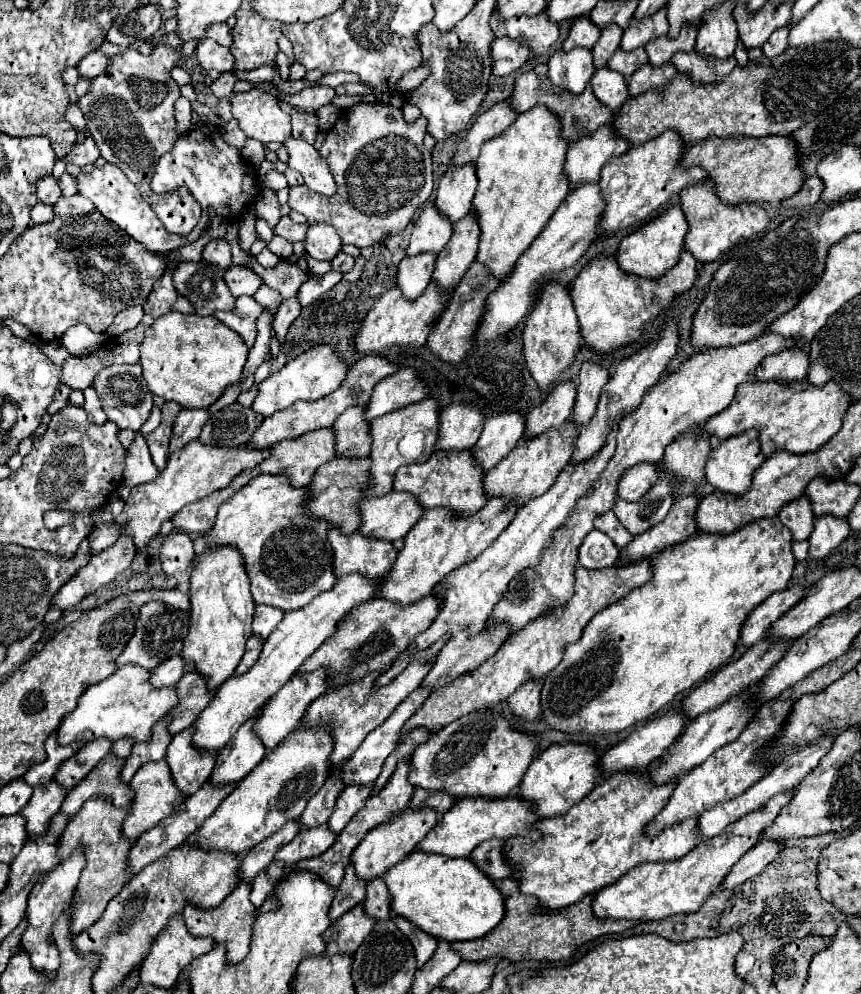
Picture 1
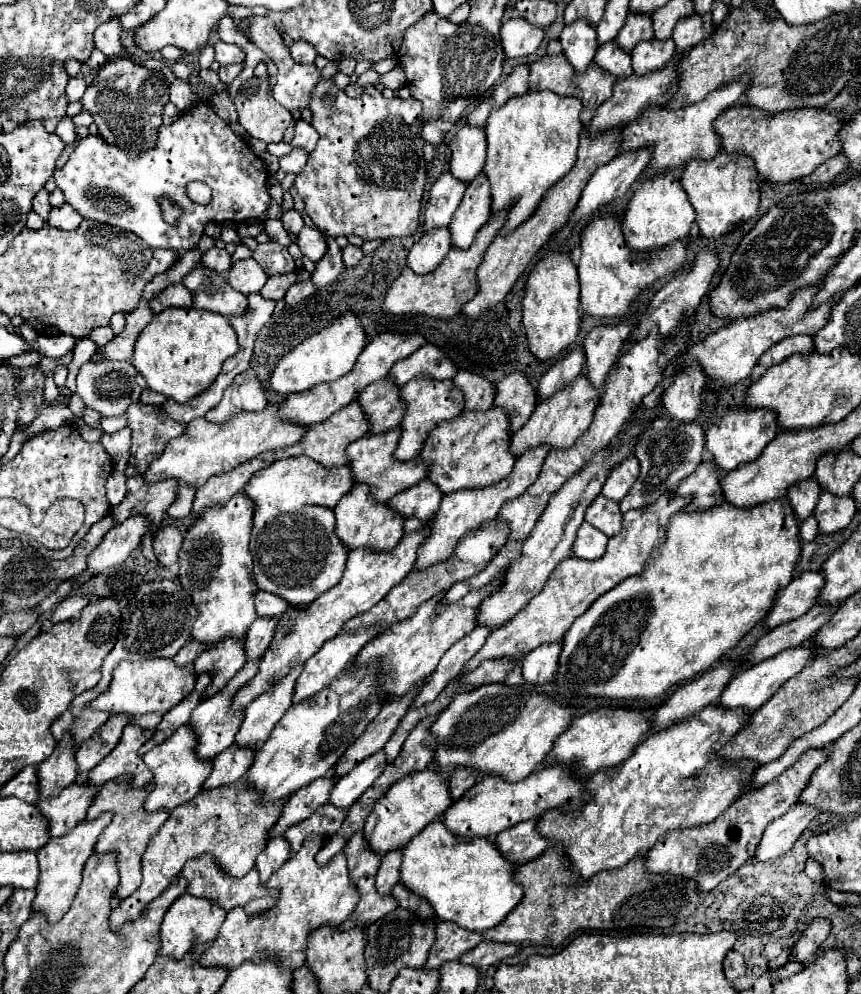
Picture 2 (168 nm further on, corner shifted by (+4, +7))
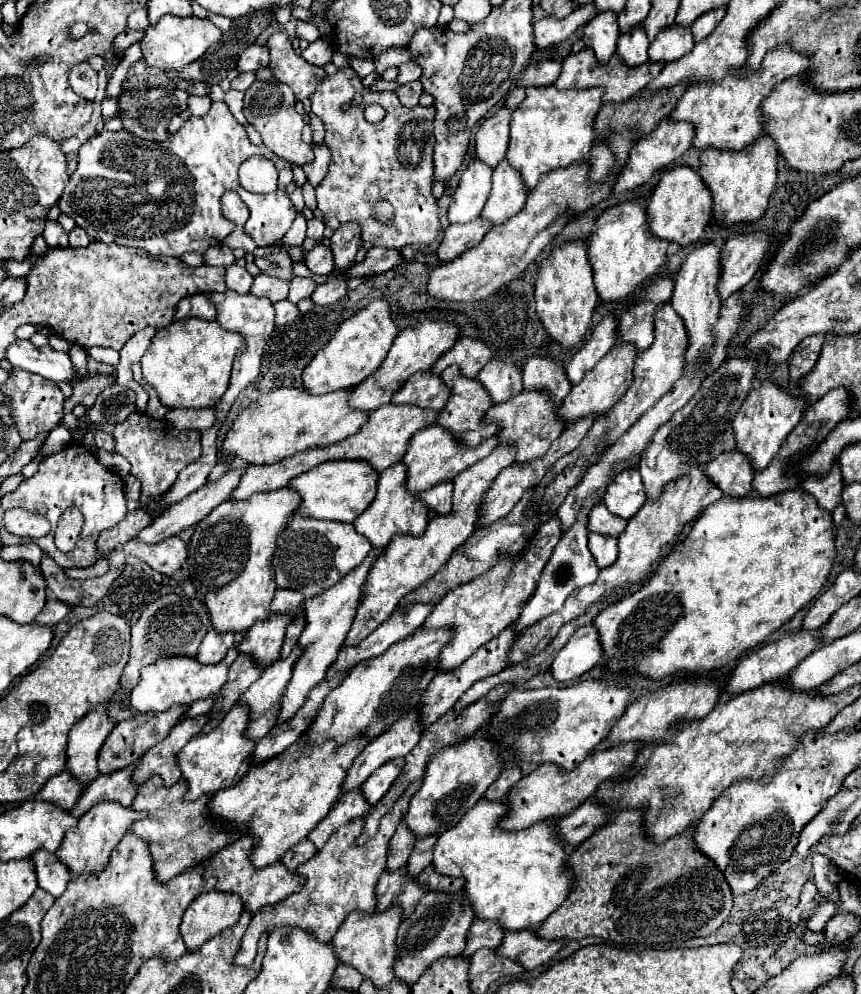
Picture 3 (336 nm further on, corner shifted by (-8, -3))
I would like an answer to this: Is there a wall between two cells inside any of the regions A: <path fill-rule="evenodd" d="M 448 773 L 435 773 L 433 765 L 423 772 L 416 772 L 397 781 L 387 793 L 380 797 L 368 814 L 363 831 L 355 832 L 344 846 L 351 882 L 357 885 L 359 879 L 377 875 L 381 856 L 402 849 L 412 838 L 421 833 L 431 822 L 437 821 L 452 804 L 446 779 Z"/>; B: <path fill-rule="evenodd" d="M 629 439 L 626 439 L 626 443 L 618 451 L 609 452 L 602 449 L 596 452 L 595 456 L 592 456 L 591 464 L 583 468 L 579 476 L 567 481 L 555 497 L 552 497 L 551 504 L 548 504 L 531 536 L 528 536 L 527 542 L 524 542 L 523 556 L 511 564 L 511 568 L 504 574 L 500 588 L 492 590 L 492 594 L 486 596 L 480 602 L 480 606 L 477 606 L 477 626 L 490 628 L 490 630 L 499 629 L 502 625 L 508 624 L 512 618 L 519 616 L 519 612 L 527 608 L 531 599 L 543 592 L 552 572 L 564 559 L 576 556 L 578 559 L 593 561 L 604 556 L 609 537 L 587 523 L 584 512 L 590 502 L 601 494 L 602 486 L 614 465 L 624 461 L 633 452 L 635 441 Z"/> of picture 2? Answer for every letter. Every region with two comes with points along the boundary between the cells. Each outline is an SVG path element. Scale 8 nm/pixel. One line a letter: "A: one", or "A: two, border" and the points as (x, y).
A: two, border (363, 831), (362, 838), (364, 842), (373, 852), (380, 856)
B: two, border (584, 519), (579, 524), (573, 541), (572, 549), (574, 555)

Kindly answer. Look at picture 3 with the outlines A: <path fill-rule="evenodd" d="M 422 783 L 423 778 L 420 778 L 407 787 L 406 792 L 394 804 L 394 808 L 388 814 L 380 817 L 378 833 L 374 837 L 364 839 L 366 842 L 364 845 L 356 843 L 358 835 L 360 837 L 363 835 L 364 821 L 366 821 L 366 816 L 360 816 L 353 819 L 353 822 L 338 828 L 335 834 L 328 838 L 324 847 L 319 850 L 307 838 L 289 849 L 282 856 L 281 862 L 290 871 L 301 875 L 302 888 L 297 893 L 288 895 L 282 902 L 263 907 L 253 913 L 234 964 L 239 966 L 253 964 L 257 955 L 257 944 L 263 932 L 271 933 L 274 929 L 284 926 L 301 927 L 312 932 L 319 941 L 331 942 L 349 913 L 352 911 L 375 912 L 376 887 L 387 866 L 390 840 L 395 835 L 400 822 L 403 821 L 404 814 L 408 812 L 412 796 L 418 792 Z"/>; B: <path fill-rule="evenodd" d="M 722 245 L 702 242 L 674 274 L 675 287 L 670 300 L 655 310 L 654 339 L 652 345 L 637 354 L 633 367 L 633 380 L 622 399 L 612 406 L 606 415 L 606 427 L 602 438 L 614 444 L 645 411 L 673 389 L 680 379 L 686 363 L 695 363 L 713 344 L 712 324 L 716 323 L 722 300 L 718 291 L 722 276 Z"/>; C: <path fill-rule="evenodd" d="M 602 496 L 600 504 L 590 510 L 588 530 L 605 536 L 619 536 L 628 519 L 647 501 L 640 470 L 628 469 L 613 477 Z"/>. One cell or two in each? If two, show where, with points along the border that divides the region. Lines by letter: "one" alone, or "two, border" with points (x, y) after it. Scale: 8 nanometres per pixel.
A: two, border (317, 850), (310, 858), (302, 862), (295, 871)
B: two, border (670, 300), (671, 307), (682, 319), (687, 333), (688, 345), (684, 354), (686, 362)
C: two, border (603, 501), (603, 504), (611, 512), (620, 516), (626, 522)

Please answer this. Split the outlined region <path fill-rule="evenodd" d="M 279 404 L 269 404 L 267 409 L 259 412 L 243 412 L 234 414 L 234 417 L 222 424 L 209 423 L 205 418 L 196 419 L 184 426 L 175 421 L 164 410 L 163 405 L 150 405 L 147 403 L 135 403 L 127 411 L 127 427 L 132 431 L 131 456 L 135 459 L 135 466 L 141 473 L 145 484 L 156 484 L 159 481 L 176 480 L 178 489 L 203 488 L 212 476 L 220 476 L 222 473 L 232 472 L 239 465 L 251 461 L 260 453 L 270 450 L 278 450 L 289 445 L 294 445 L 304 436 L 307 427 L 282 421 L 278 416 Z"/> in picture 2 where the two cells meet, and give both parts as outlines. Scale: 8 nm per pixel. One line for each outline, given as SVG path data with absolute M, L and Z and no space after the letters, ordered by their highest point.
M142 402L135 403L128 409L127 416L127 427L132 430L131 456L135 459L135 466L137 466L141 474L144 474L145 470L148 470L152 461L161 457L168 441L180 436L186 430L186 426L170 417L167 410L164 410L163 405L150 405Z
M269 404L267 409L259 412L243 412L222 424L209 423L205 418L187 423L184 433L172 438L165 446L161 457L141 474L145 484L159 481L176 480L178 489L203 488L212 476L232 472L239 465L251 461L260 453L278 450L294 445L304 436L307 427L282 421L278 416L279 404Z

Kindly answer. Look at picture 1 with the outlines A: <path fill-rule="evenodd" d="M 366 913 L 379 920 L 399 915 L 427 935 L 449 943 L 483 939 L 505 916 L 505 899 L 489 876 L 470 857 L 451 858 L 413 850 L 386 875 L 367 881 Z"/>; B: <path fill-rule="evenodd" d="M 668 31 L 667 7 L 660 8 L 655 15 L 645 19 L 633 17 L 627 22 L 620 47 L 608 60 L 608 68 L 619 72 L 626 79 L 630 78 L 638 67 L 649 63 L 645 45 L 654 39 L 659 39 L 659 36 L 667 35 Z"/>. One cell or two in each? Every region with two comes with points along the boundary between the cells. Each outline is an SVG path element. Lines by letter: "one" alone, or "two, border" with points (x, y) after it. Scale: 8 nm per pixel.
A: two, border (383, 876), (384, 884), (388, 891), (389, 906), (394, 913)
B: two, border (620, 46), (622, 50), (626, 51), (633, 50), (639, 46), (644, 47)

